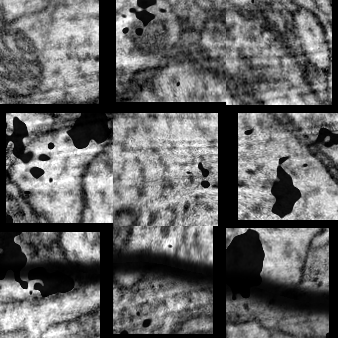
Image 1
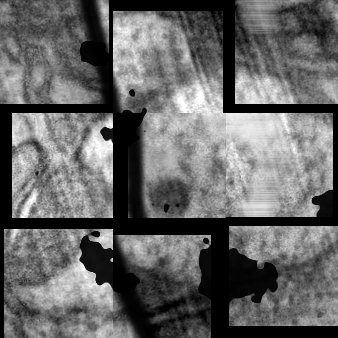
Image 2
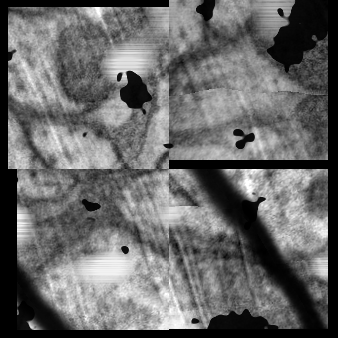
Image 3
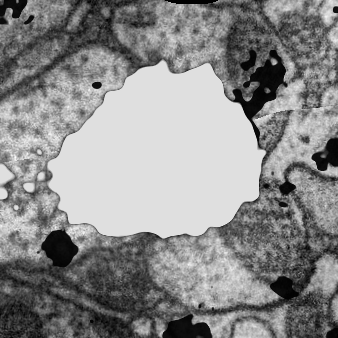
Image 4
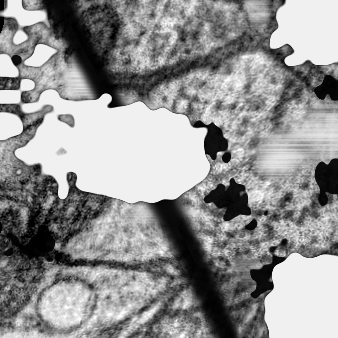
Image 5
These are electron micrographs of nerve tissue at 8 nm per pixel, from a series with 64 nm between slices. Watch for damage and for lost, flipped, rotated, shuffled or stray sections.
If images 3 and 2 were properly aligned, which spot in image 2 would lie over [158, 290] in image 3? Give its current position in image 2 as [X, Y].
[173, 113]

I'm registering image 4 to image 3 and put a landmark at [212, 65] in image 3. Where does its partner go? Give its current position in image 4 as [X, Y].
[182, 246]

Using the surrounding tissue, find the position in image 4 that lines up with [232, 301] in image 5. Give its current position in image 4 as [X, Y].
[56, 288]

